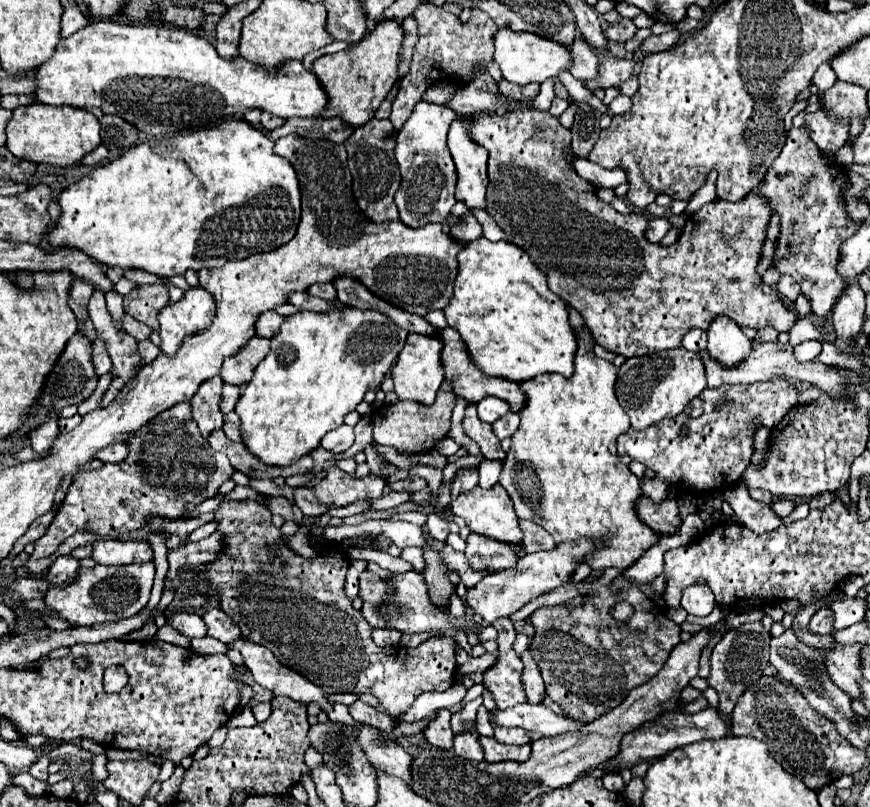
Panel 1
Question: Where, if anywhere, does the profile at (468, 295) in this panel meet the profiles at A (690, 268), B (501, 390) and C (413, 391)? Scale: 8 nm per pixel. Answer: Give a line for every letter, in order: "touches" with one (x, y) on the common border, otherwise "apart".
A: touches (539, 271)
B: touches (473, 362)
C: apart

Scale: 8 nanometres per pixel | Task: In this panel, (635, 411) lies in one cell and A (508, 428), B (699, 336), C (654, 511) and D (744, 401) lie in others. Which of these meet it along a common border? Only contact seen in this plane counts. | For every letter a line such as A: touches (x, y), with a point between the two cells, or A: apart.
A: apart
B: touches (690, 349)
C: apart
D: touches (653, 424)

